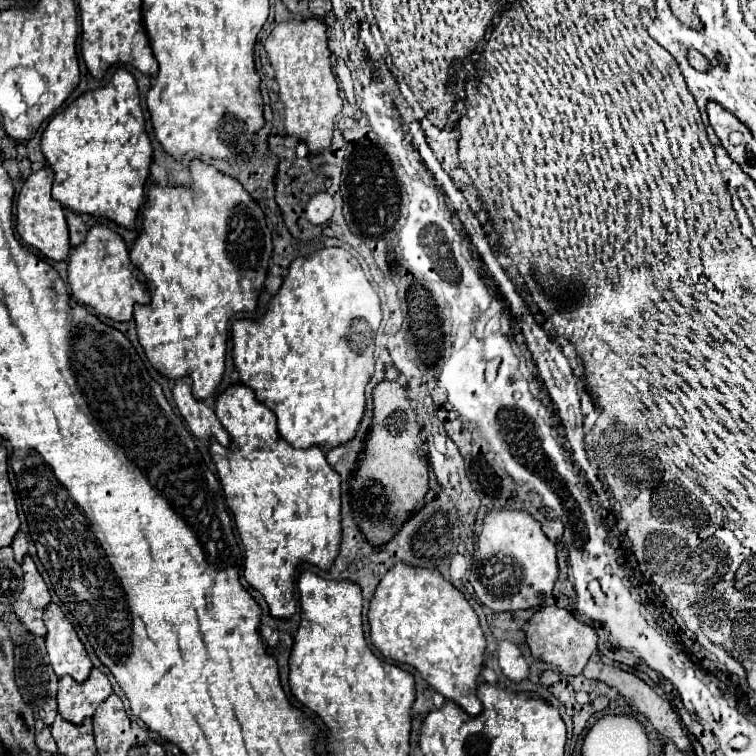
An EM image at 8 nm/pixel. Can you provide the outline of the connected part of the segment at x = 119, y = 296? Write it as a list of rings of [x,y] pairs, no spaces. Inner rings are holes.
[[[95,224],[87,230],[85,240],[69,250],[67,256],[67,280],[73,296],[85,306],[95,308],[95,312],[113,318],[117,322],[127,322],[133,318],[133,304],[147,304],[147,280],[141,270],[129,260],[127,246],[123,238],[107,228],[105,224]]]

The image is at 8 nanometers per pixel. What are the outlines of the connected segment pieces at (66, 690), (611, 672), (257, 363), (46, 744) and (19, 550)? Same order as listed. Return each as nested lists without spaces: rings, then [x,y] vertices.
[[[97,668],[91,670],[85,682],[75,682],[69,676],[63,676],[59,678],[59,692],[57,692],[59,714],[73,724],[81,724],[83,718],[95,714],[95,708],[99,708],[99,704],[107,700],[109,694],[111,684],[107,676]]]
[[[593,654],[593,656],[589,658],[587,666],[583,668],[583,676],[593,678],[593,680],[601,680],[601,682],[609,684],[611,688],[615,688],[615,690],[629,702],[631,708],[635,706],[635,710],[637,710],[639,714],[643,714],[643,716],[653,724],[653,728],[655,728],[659,734],[663,734],[665,738],[673,740],[675,746],[677,746],[681,752],[689,752],[689,750],[691,750],[691,740],[689,740],[687,732],[683,730],[677,712],[671,708],[671,704],[669,704],[667,700],[663,700],[663,698],[661,698],[651,686],[647,686],[641,678],[637,678],[635,674],[625,672],[625,670],[621,670],[621,668],[617,668],[617,666],[605,666],[597,654]]]
[[[323,248],[317,252],[311,252],[307,256],[299,256],[291,262],[287,276],[283,278],[283,284],[279,288],[279,292],[269,300],[267,304],[267,312],[257,318],[239,318],[231,324],[231,339],[233,343],[233,360],[235,366],[239,370],[241,382],[249,388],[253,388],[257,400],[261,404],[265,404],[269,410],[275,412],[277,422],[279,422],[279,434],[295,448],[309,448],[309,446],[321,446],[321,448],[333,448],[339,444],[349,442],[355,436],[355,430],[361,422],[361,416],[365,412],[365,386],[373,374],[373,338],[375,332],[379,328],[381,322],[381,308],[379,308],[379,296],[377,292],[371,288],[359,260],[355,256],[351,256],[347,250],[343,248]]]
[[[43,723],[43,728],[39,730],[39,726],[35,724],[35,742],[41,750],[47,750],[47,752],[57,752],[57,746],[55,746],[55,740],[53,740],[53,736],[51,736],[51,732],[49,730],[43,730],[43,729],[49,729],[48,726],[46,726]]]
[[[19,530],[17,536],[13,538],[11,548],[13,548],[13,552],[15,552],[15,560],[17,560],[17,562],[23,562],[23,556],[25,556],[25,552],[27,552],[27,538],[25,538],[25,534],[23,534],[21,530]]]

